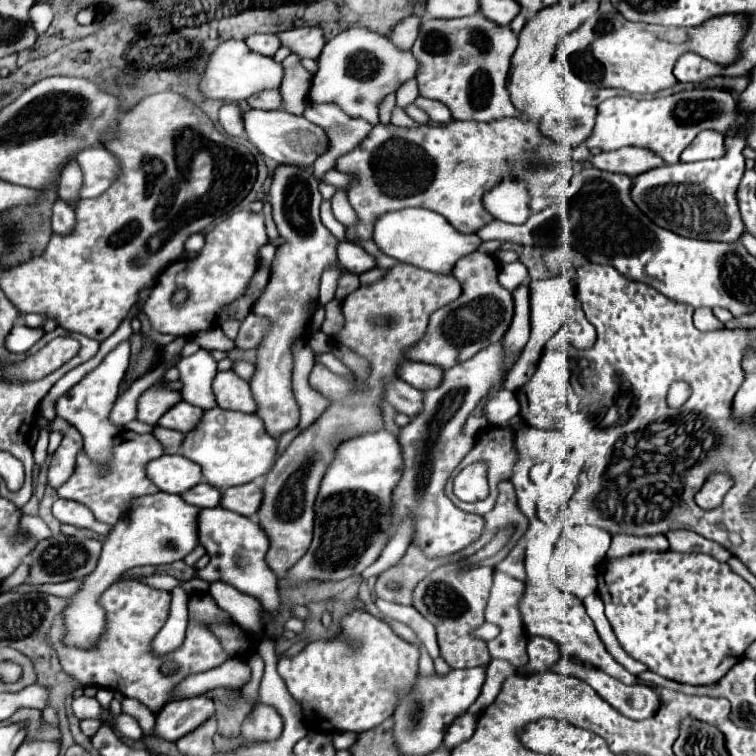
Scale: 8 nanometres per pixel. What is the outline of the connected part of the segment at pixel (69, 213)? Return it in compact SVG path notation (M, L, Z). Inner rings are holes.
M57 198L53 204L51 222L53 222L53 232L57 232L57 234L69 234L73 224L75 224L73 210L61 198Z

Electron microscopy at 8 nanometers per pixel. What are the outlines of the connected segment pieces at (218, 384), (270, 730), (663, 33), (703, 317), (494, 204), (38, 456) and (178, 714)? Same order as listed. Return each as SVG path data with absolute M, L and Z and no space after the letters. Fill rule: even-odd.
M217 372L213 380L213 394L219 408L239 410L239 412L255 412L255 400L249 390L249 382L239 378L235 372Z
M257 702L253 710L247 714L241 726L241 738L247 742L253 740L275 740L283 730L281 714L263 702Z
M609 12L609 14L593 14L587 18L577 30L567 34L555 52L555 64L557 70L563 74L563 68L569 68L569 76L579 78L581 82L597 88L621 88L627 92L641 92L641 94L653 94L663 88L669 88L677 82L673 76L673 66L677 58L683 52L695 52L704 58L711 58L717 64L733 62L737 58L737 46L745 34L747 20L743 16L719 16L707 20L699 28L665 28L665 26L653 26L653 24L643 24L643 22L629 22L625 20L619 12Z
M697 308L695 310L695 326L699 330L717 330L717 328L723 328L723 322L719 322L715 316L713 316L713 310L711 308Z
M503 180L485 194L483 206L493 218L509 224L523 224L529 218L529 192L523 182Z
M43 429L39 432L38 440L33 448L33 457L35 464L41 468L47 459L47 448L49 443L50 432Z
M199 694L195 698L169 702L159 714L155 722L155 734L165 740L177 740L191 730L195 730L199 724L203 724L211 714L215 712L215 704L209 696Z

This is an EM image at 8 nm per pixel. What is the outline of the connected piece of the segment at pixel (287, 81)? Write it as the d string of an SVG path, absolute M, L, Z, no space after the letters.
M289 54L283 60L283 86L279 88L283 98L283 110L301 116L307 106L307 92L311 86L311 74L301 66L297 54Z

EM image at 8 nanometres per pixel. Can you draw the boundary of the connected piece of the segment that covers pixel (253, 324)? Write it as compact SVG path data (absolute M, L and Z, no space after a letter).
M249 314L243 322L241 322L241 328L239 328L239 334L235 338L235 346L237 348L257 348L261 338L265 336L265 330L267 330L267 320L265 318L259 318L255 314Z

